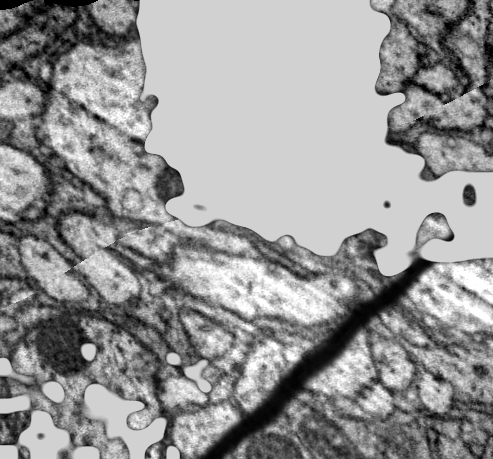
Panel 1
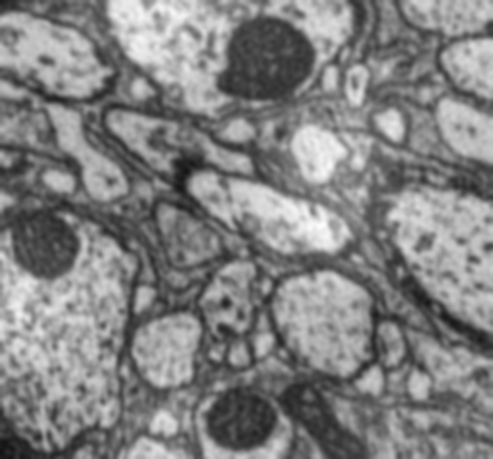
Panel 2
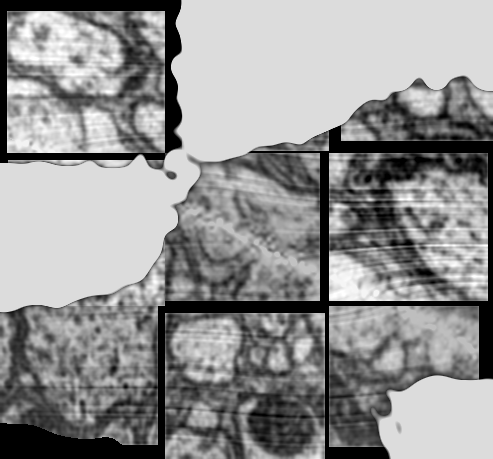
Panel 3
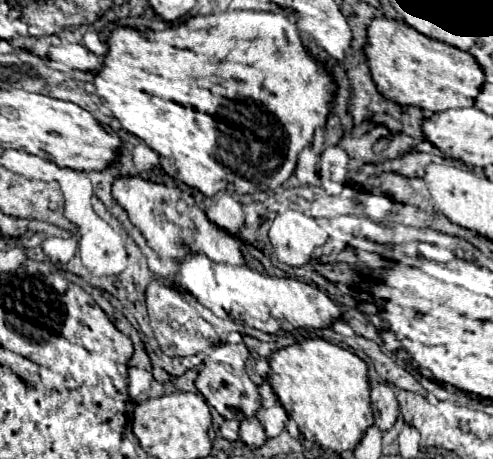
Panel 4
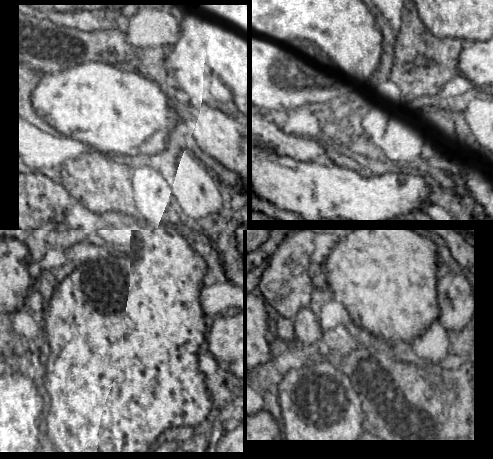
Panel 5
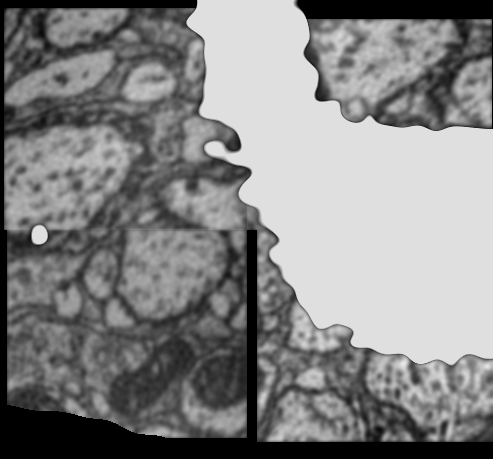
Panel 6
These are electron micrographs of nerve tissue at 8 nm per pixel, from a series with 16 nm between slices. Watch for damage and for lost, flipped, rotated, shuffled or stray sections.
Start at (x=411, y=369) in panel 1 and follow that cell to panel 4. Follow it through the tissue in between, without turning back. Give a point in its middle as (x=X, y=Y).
(x=386, y=412)

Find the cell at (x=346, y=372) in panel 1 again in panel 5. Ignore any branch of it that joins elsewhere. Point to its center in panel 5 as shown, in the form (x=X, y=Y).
(x=387, y=276)

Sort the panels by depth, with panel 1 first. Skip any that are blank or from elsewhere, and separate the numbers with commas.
1, 5, 6, 3, 2, 4

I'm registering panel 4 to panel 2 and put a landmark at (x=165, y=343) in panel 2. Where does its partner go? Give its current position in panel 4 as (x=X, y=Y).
(x=171, y=421)

